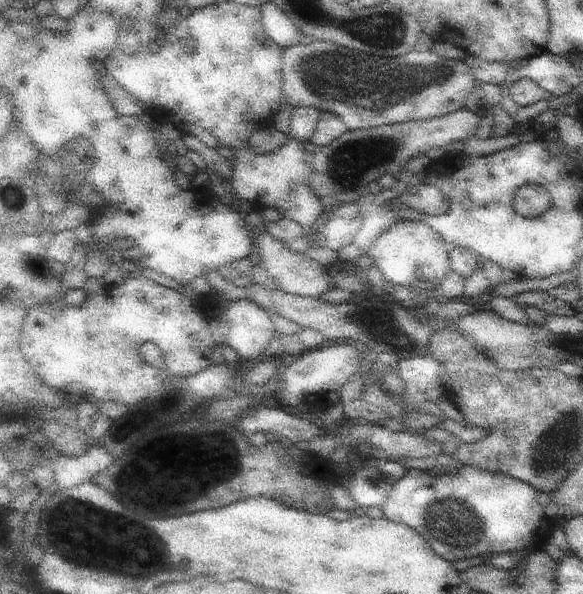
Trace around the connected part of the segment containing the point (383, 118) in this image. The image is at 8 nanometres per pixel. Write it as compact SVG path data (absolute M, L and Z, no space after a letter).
M314 37L309 44L298 42L283 49L281 74L287 103L294 108L308 106L318 109L319 112L334 113L350 130L367 130L410 120L423 122L454 113L465 107L465 101L478 82L465 61L442 57L432 49L424 52L414 49L400 57L382 57L365 54L339 43Z

